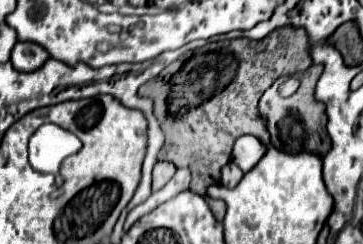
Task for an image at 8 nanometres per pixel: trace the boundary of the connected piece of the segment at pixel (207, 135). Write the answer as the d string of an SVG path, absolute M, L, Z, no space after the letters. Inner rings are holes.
M287 26L259 42L247 38L209 42L193 50L191 56L181 56L169 64L139 90L141 96L153 100L153 112L165 134L165 144L157 160L169 160L177 168L189 168L191 190L205 198L205 190L219 182L219 172L231 160L231 148L239 136L253 134L269 144L257 102L277 78L303 72L311 66L309 44L309 36L303 28L293 30Z

